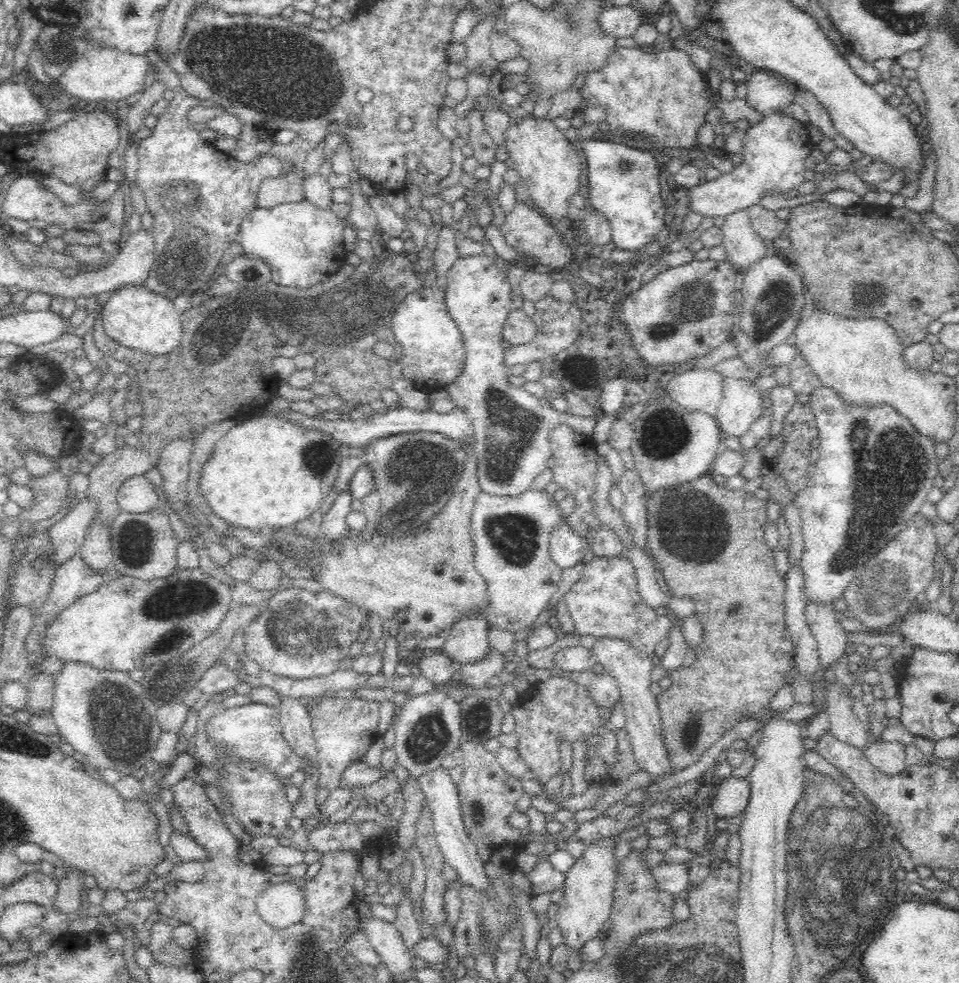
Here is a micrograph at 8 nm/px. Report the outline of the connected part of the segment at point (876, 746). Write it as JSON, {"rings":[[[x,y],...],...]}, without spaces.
{"rings":[[[876,738],[876,742],[868,740],[868,746],[862,750],[864,756],[884,774],[894,776],[906,768],[906,748],[898,742],[884,742]]]}

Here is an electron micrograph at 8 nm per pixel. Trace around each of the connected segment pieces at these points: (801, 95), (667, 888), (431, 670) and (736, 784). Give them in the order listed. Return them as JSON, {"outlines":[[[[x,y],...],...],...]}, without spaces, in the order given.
{"outlines":[[[[798,90],[798,92],[796,92],[796,102],[806,110],[808,126],[818,128],[824,138],[830,138],[830,140],[836,144],[836,148],[842,148],[842,150],[846,150],[846,152],[852,152],[852,150],[856,148],[854,144],[850,144],[850,142],[838,132],[838,128],[836,128],[834,122],[832,122],[832,116],[830,116],[828,108],[826,108],[822,102],[818,102],[818,98],[816,98],[812,92],[802,92],[802,90]]],[[[662,862],[660,866],[654,866],[652,870],[652,880],[656,884],[656,890],[670,896],[670,898],[678,898],[680,892],[690,888],[690,878],[688,878],[688,862],[686,864],[666,864]]],[[[424,652],[424,654],[420,654],[418,668],[422,670],[422,674],[428,680],[434,682],[434,686],[450,684],[458,678],[458,666],[444,652]]],[[[730,776],[718,782],[718,790],[712,798],[710,808],[718,816],[718,820],[726,820],[736,814],[744,814],[750,802],[750,784],[748,780]]]]}

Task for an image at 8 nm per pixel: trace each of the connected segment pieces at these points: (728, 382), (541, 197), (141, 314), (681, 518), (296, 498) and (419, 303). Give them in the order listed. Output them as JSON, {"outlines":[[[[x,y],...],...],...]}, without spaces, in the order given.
{"outlines":[[[[722,376],[722,398],[716,410],[716,424],[722,436],[744,436],[748,428],[766,414],[762,390],[736,376]]],[[[526,118],[520,124],[508,128],[506,146],[510,152],[508,166],[518,172],[520,180],[530,192],[530,206],[544,218],[564,220],[570,218],[570,198],[580,190],[580,158],[578,146],[566,140],[564,132],[554,126],[552,120]]],[[[126,286],[116,292],[102,310],[102,326],[106,336],[118,346],[142,352],[152,358],[168,358],[174,350],[180,348],[184,326],[182,312],[176,310],[174,302],[146,290],[146,286]]],[[[702,476],[696,482],[690,482],[682,488],[676,490],[662,490],[658,494],[652,494],[648,500],[648,516],[650,516],[650,530],[648,530],[648,554],[652,556],[652,562],[656,566],[656,570],[660,570],[666,578],[666,584],[670,586],[670,596],[692,596],[696,600],[696,616],[702,622],[704,628],[704,636],[702,642],[696,646],[696,660],[690,666],[678,666],[672,670],[672,684],[660,692],[660,696],[656,696],[656,704],[658,704],[658,712],[660,712],[660,738],[664,744],[664,750],[668,754],[668,762],[670,768],[674,772],[680,772],[684,768],[690,768],[692,764],[696,764],[704,752],[708,748],[712,748],[726,732],[730,732],[738,722],[746,720],[746,718],[762,718],[768,714],[770,710],[770,700],[774,698],[774,694],[780,690],[782,686],[782,674],[786,672],[786,664],[788,656],[796,654],[794,642],[790,640],[790,634],[786,630],[786,580],[778,574],[776,564],[774,564],[774,556],[772,556],[772,548],[766,542],[766,530],[768,530],[768,500],[758,500],[754,494],[746,494],[744,490],[732,492],[726,490],[724,486],[718,486],[710,476]]],[[[252,418],[224,432],[224,436],[214,444],[202,466],[198,486],[218,524],[272,534],[278,530],[288,530],[292,524],[308,518],[320,508],[340,478],[340,462],[340,444],[332,436],[316,430],[304,430],[286,420]]],[[[438,286],[416,288],[398,304],[392,316],[392,334],[404,352],[404,358],[398,362],[404,370],[402,376],[414,386],[424,390],[448,388],[458,380],[458,374],[464,368],[466,350],[454,322],[446,314],[444,292]]]]}

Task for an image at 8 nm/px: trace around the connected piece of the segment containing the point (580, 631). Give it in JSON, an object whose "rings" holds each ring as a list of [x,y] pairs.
{"rings":[[[622,556],[610,560],[594,558],[584,568],[580,580],[562,598],[576,626],[576,634],[578,636],[590,634],[598,640],[620,638],[652,658],[654,646],[660,644],[674,628],[674,616],[670,614],[658,616],[654,608],[648,608],[648,602],[644,602],[644,598],[640,596],[636,578],[638,578],[636,568]]]}

